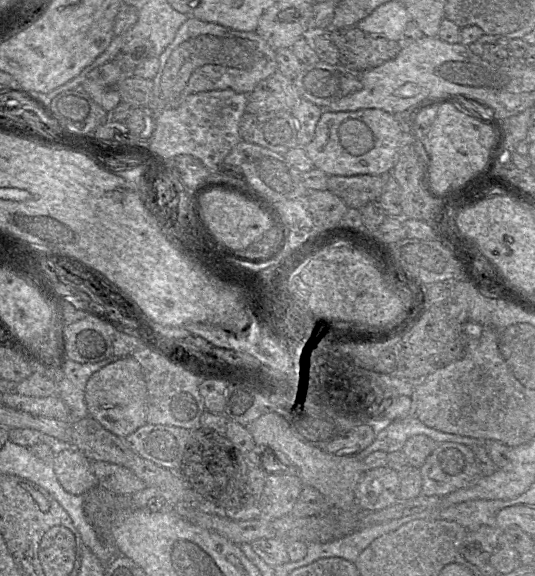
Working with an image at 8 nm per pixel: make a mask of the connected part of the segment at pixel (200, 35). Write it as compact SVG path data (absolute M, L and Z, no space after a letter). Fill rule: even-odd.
M189 16L186 22L184 22L179 27L173 42L169 46L167 46L162 54L157 56L157 58L159 59L159 68L156 76L152 80L151 100L149 102L149 105L147 107L144 107L149 108L150 111L154 114L154 117L155 114L160 114L161 112L164 112L166 110L178 107L187 96L199 92L214 90L232 90L237 93L250 95L250 93L255 89L259 82L268 78L277 71L276 50L269 46L269 44L262 37L260 37L256 31L245 32L233 30L231 28L227 28L216 23L201 21L192 16Z

